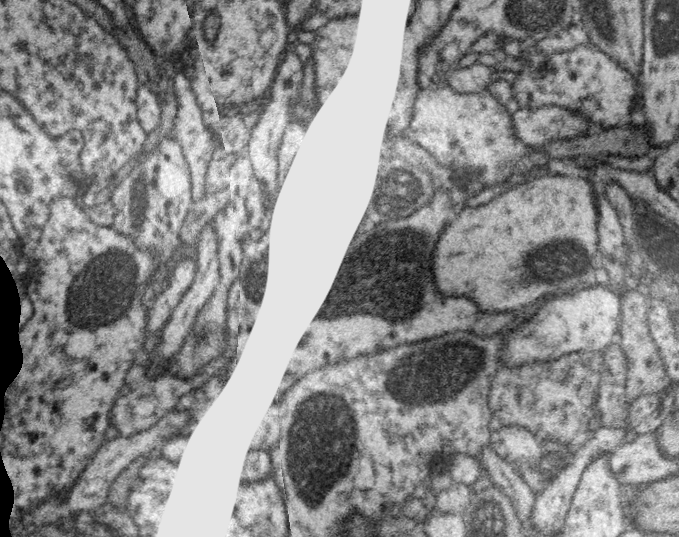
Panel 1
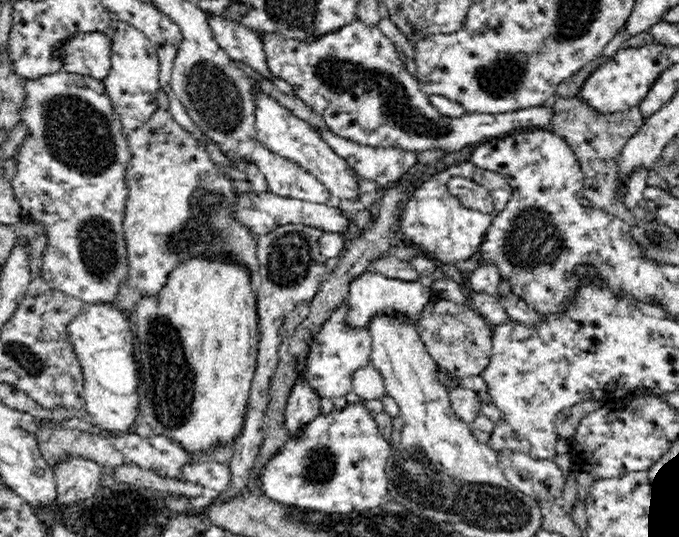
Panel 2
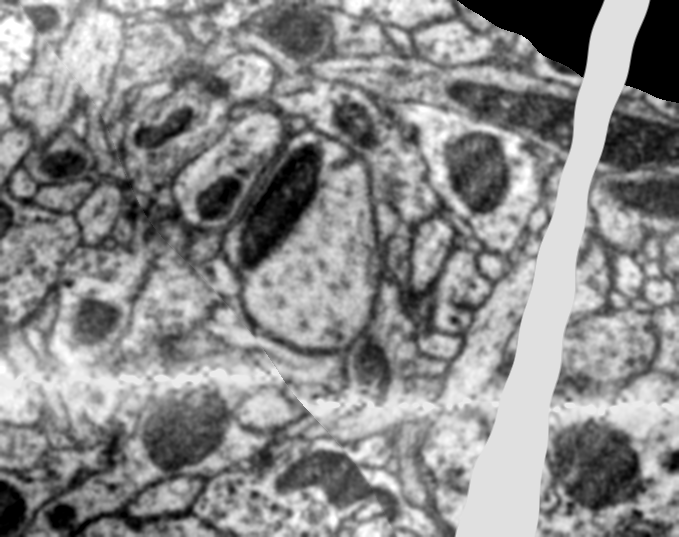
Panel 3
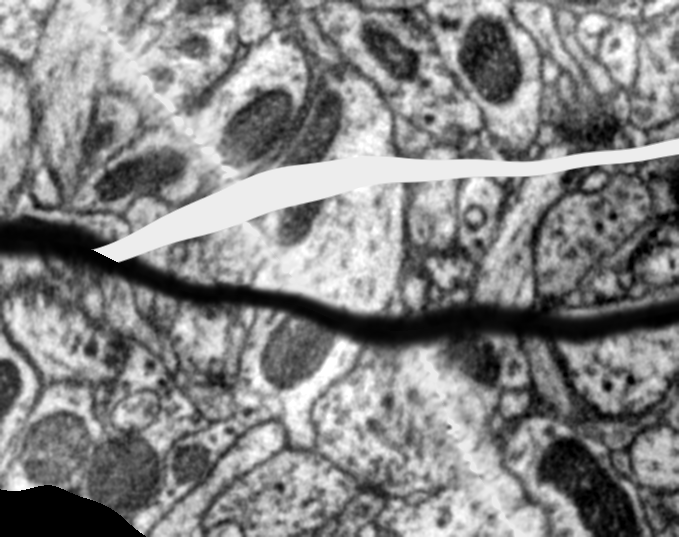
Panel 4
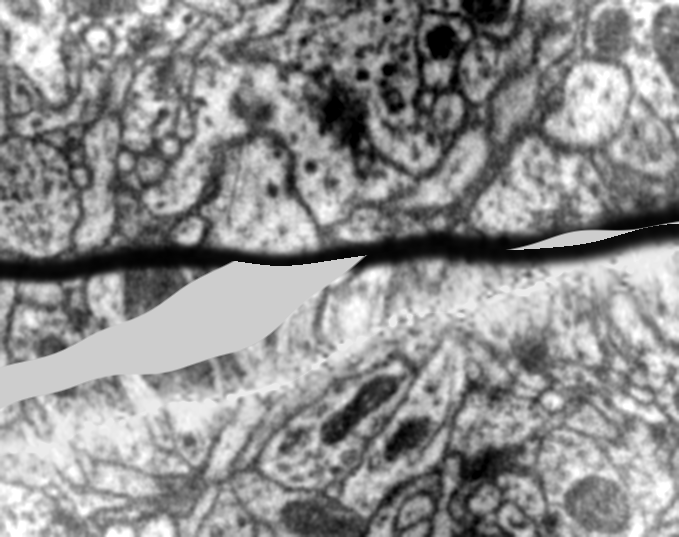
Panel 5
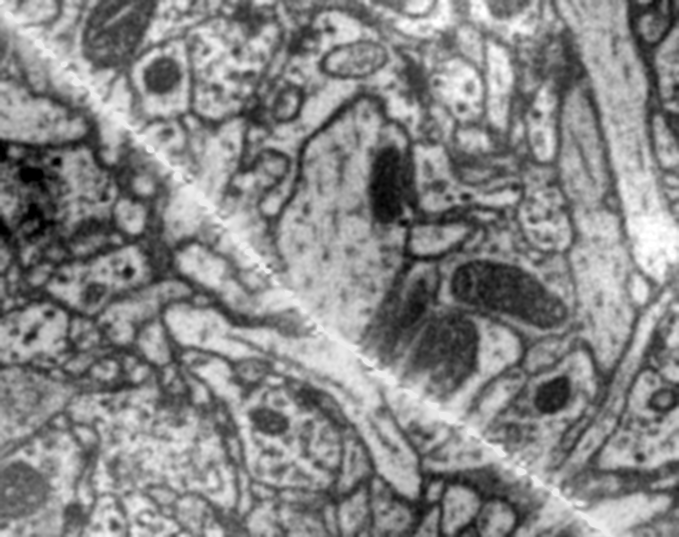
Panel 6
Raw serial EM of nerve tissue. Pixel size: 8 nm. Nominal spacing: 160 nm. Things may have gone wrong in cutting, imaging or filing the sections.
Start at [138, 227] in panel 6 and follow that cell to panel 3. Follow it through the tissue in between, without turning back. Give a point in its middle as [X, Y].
[453, 443]

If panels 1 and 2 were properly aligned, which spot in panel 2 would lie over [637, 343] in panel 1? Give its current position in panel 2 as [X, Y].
[77, 439]

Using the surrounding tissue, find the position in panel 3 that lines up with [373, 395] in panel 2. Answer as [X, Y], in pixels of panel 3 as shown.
[506, 250]

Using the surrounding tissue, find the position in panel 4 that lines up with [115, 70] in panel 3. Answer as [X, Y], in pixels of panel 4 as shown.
[111, 9]

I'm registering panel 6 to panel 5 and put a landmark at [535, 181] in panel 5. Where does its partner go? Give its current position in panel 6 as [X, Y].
[58, 152]

